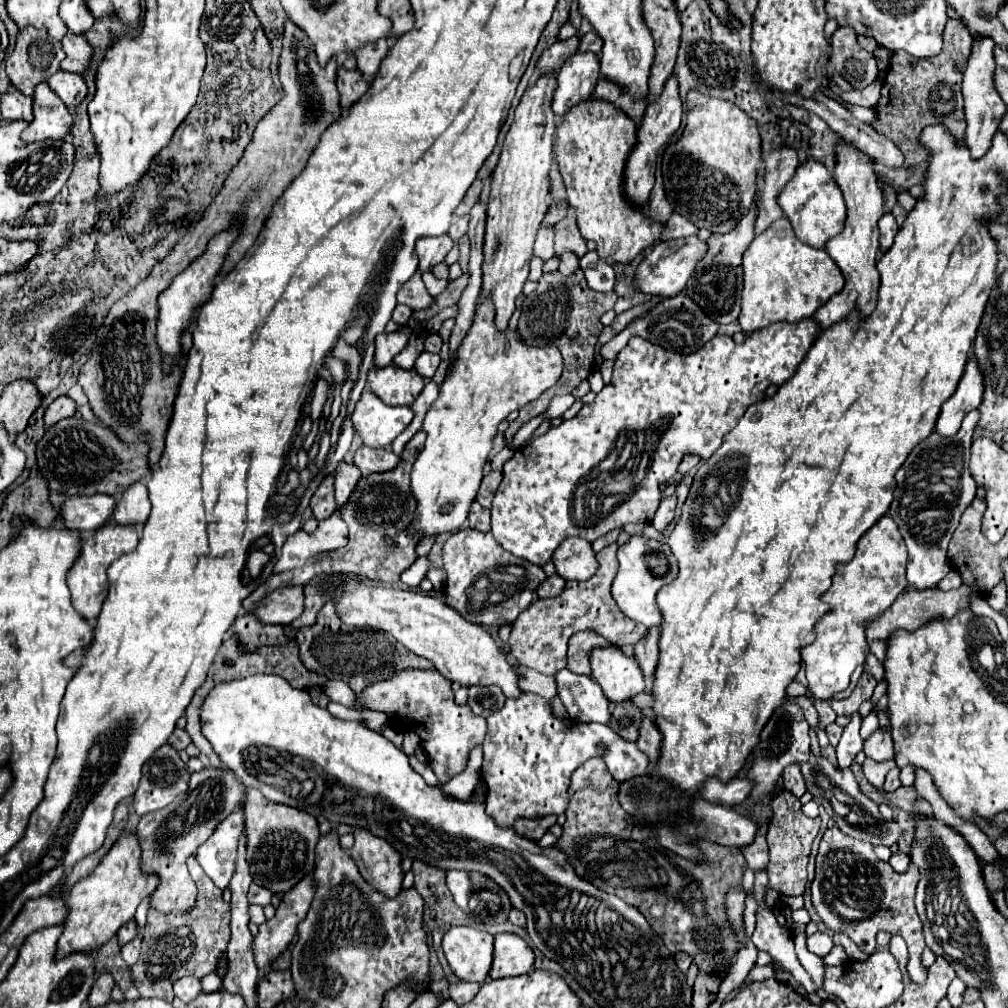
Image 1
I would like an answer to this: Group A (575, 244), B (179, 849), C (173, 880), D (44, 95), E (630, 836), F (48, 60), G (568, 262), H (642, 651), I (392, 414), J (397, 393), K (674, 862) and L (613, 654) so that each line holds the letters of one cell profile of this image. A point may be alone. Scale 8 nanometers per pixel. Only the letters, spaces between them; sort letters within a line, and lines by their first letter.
A
B C
D
E K
F
G
H
I
J
L

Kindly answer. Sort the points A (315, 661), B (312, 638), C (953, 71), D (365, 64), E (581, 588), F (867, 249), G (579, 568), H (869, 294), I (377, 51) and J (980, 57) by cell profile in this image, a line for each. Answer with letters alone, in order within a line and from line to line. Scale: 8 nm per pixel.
A B
C
D I
E
F H
G
J

